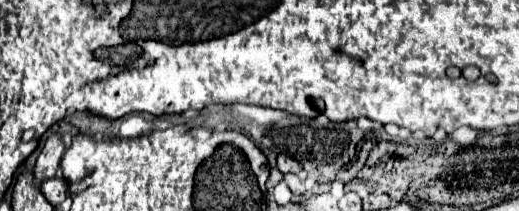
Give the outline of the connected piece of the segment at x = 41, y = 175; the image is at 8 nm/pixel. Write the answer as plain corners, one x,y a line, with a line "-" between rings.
51,134
37,158
37,164
35,164
35,178
39,182
55,176
55,172
61,164
63,152
65,152
65,144
63,144
61,134

